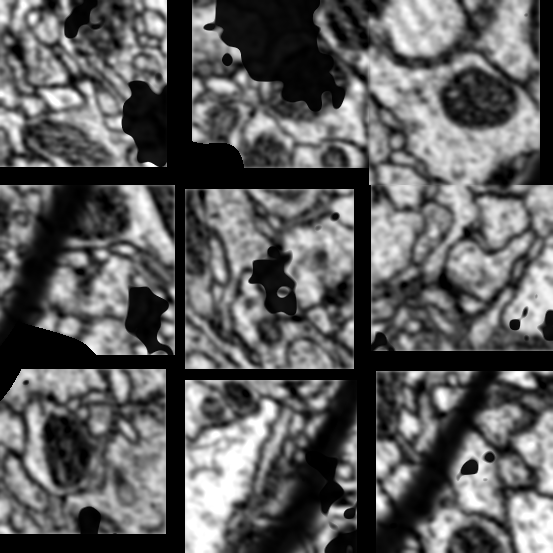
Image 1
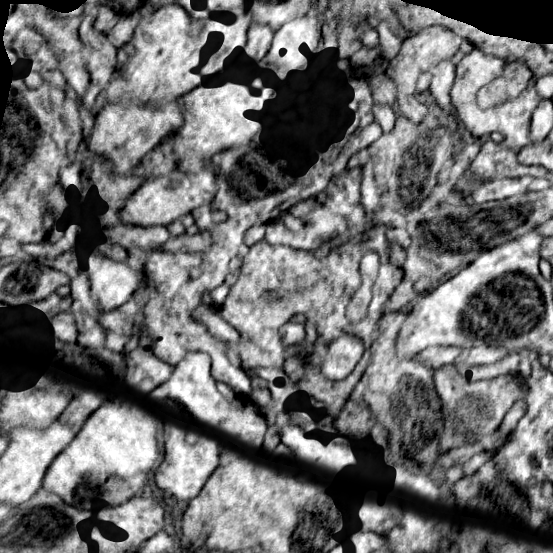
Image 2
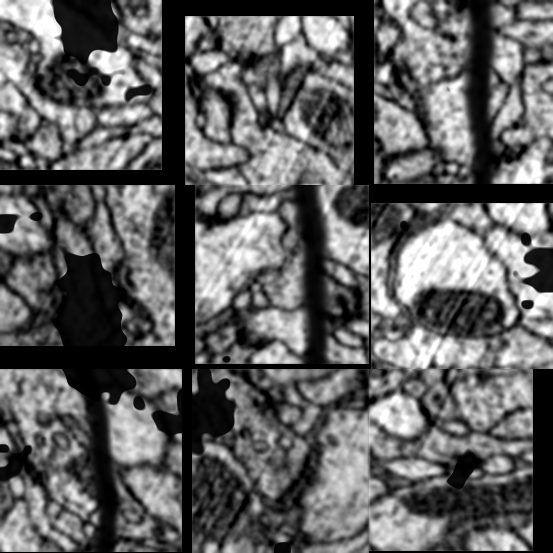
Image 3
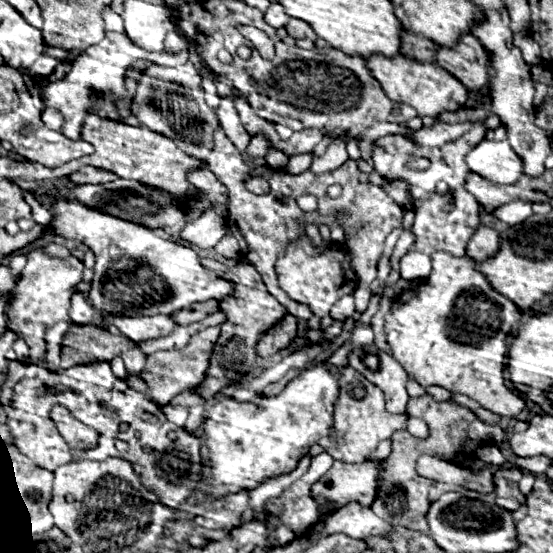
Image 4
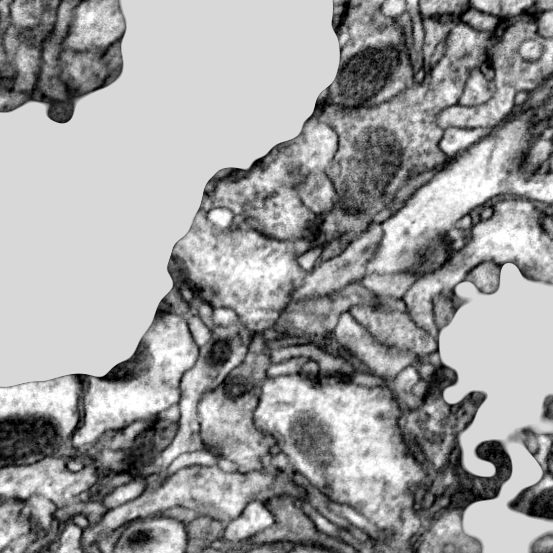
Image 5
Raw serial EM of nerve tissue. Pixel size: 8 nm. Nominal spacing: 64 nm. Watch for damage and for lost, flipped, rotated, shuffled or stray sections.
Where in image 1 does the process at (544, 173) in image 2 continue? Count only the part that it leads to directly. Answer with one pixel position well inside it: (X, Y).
(228, 214)

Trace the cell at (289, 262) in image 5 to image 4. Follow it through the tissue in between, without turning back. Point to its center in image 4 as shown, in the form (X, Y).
(317, 278)

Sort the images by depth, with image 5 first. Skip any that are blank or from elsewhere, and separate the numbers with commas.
5, 3, 4, 1, 2

